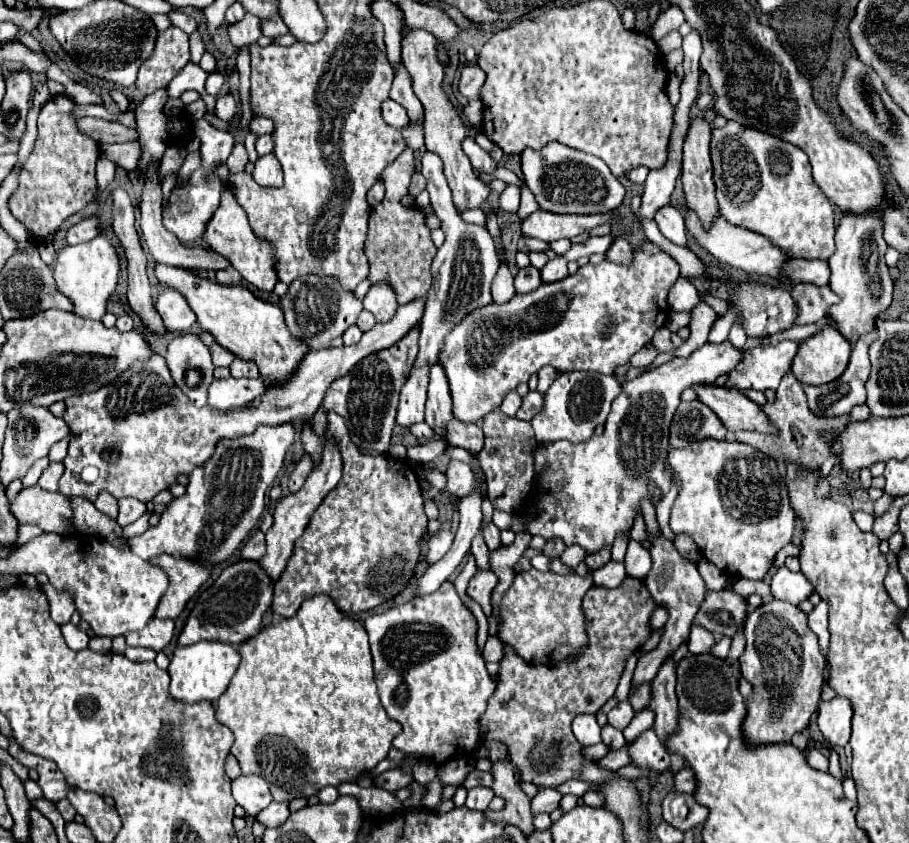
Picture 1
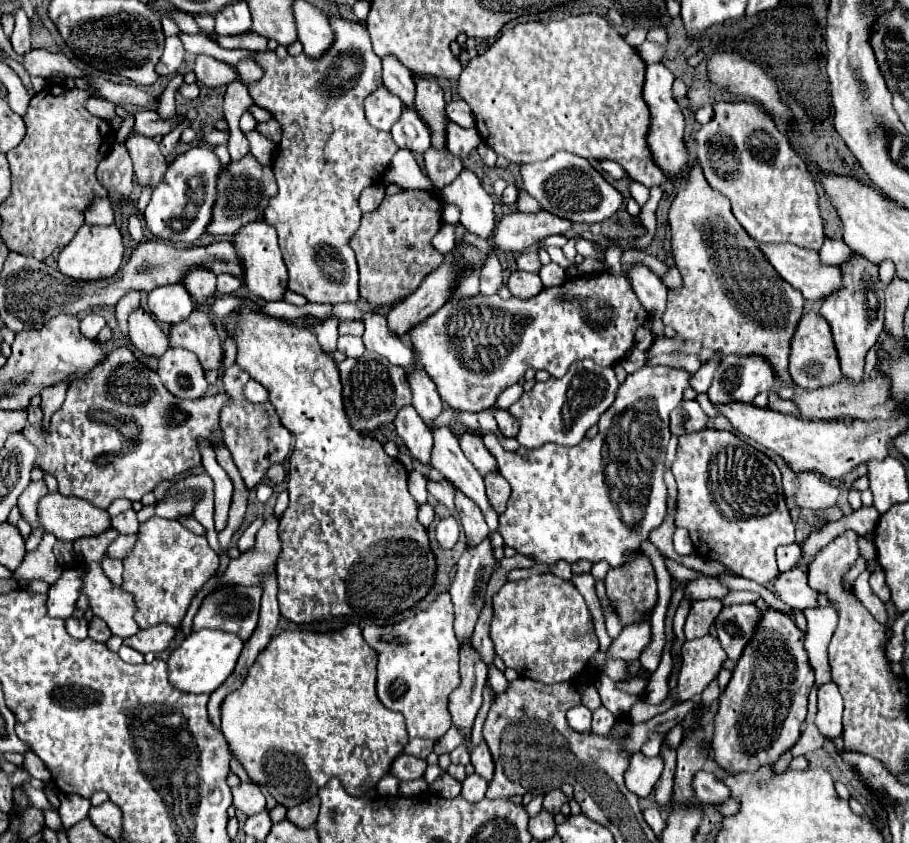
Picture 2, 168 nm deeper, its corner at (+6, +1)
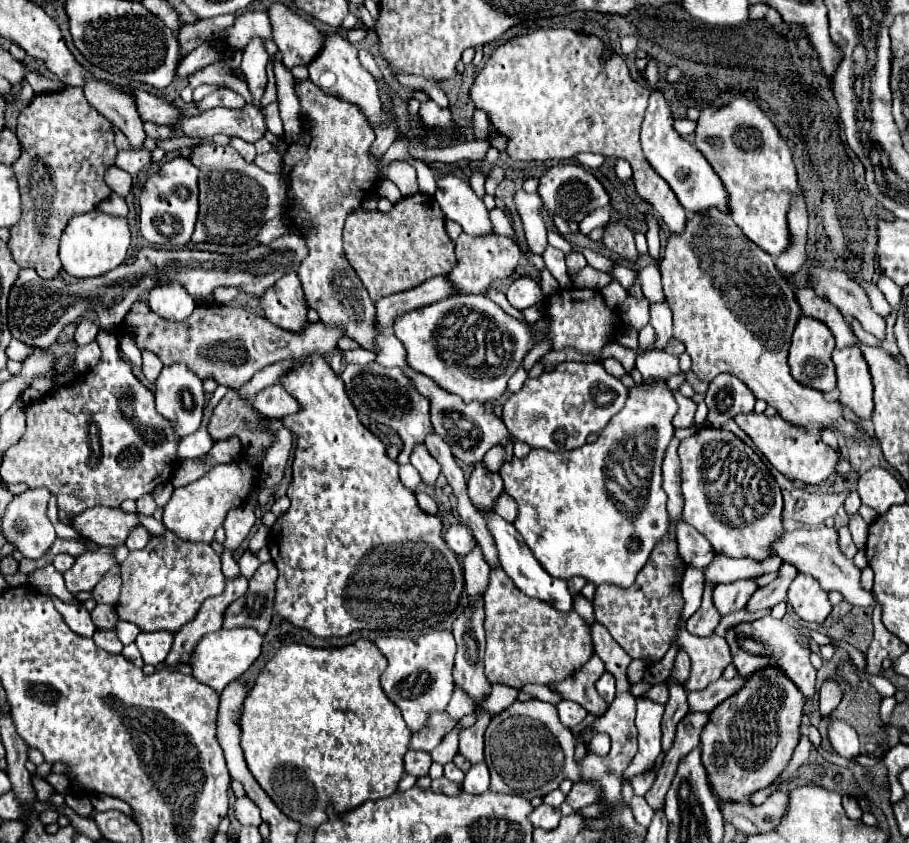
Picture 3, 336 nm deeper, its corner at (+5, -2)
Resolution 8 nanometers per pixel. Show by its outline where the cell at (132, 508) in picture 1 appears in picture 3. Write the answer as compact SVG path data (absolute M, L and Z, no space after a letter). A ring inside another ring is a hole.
M136 526L136 528L128 534L128 538L126 538L126 548L128 548L128 550L140 550L140 548L144 548L144 546L148 544L148 538L150 538L148 530L146 530L144 526Z

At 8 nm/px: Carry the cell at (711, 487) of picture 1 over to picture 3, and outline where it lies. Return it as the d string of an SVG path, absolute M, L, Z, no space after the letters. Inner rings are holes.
M708 428L682 440L678 458L684 496L682 520L706 536L718 554L756 562L770 558L772 544L784 532L782 494L760 456L732 432ZM738 498L742 498L742 504Z

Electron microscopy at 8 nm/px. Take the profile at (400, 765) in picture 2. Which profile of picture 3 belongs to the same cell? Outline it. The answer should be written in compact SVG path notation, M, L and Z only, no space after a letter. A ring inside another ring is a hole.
M408 750L408 752L406 752L406 758L404 758L404 768L406 768L406 774L410 774L410 776L414 776L414 778L428 776L430 764L432 764L430 754L416 752L416 750Z

